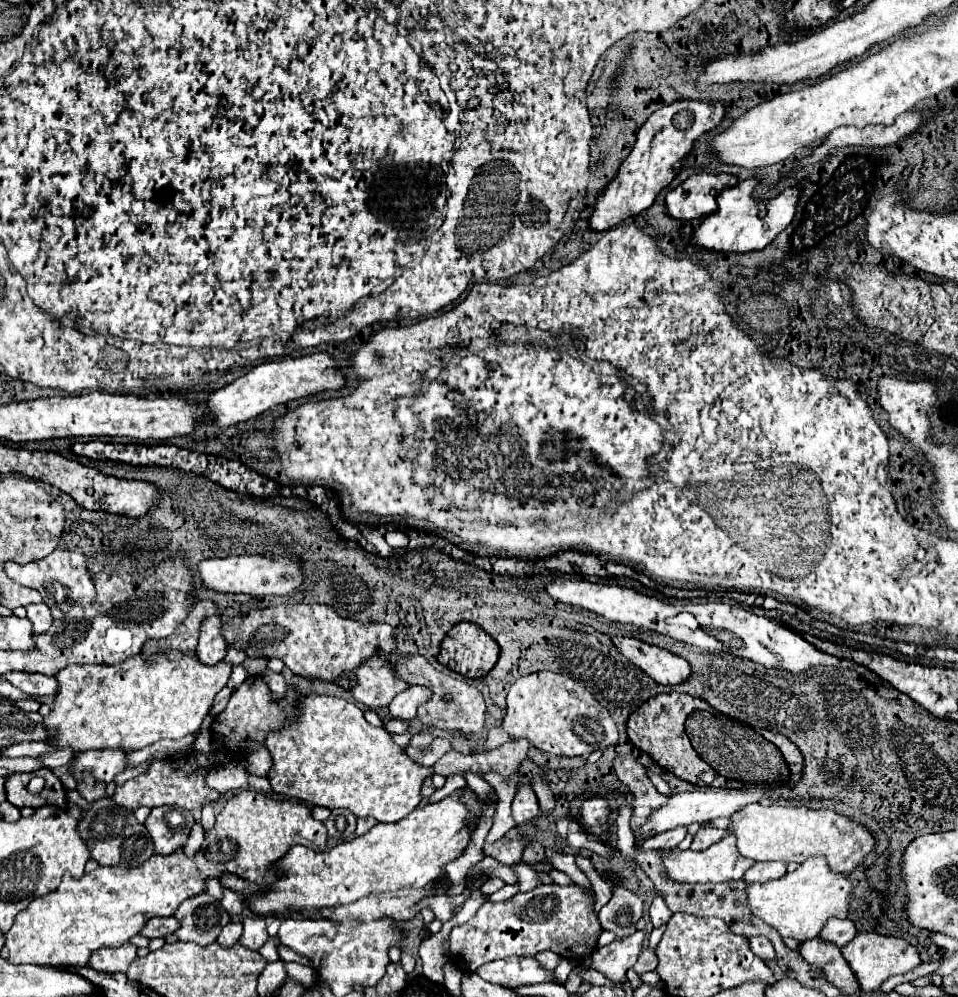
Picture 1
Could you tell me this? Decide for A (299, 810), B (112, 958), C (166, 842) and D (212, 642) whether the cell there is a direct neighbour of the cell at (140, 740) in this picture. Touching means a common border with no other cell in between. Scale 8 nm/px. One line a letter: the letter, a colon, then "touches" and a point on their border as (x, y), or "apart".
A: apart
B: apart
C: apart
D: touches (206, 664)

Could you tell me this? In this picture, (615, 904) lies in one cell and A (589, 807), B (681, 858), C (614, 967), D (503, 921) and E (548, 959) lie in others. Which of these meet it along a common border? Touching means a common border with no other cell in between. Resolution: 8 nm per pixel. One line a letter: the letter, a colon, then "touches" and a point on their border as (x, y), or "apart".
A: apart
B: apart
C: touches (627, 936)
D: touches (599, 921)
E: apart

